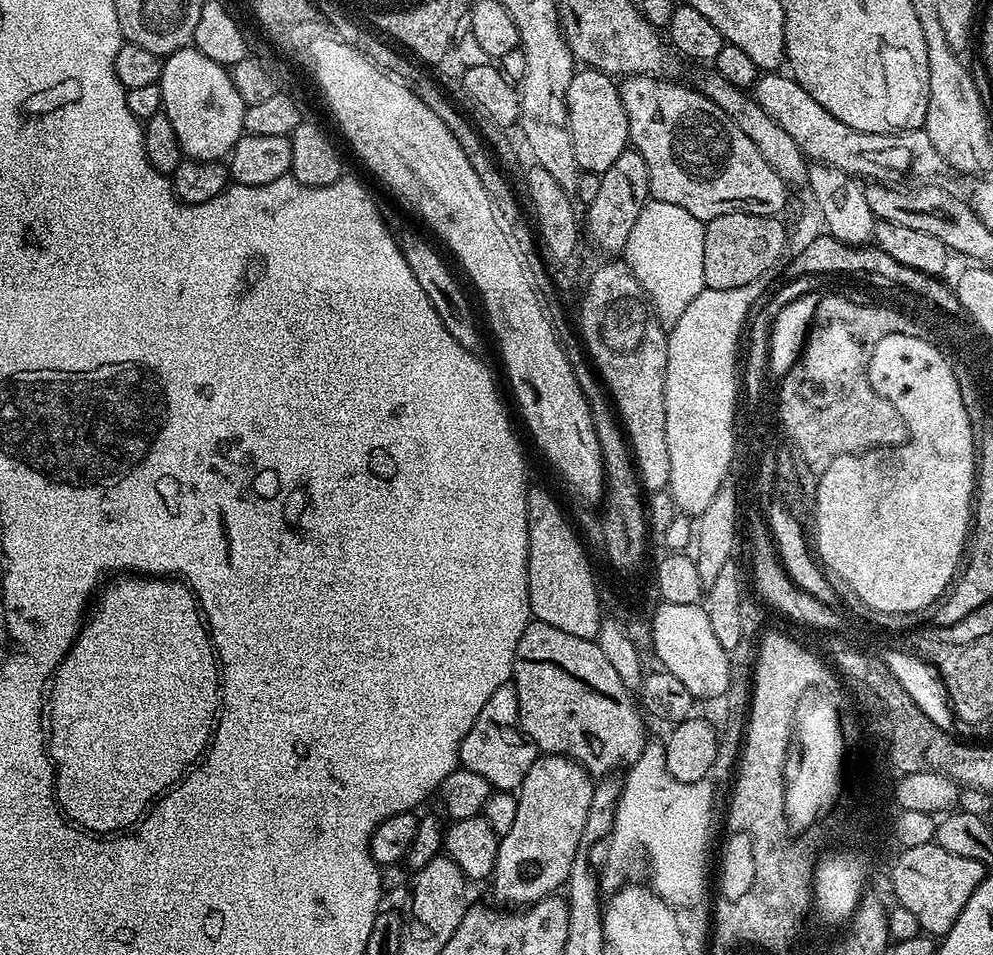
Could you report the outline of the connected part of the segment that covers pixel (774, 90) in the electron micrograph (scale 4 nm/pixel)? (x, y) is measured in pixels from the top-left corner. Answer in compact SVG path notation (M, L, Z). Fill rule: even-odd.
M776 70L769 71L767 74L761 75L754 85L754 99L762 110L766 110L766 114L770 114L770 118L774 118L782 126L782 130L786 130L786 134L790 134L790 138L794 138L794 142L798 144L800 149L804 151L809 161L818 164L829 164L831 168L837 168L846 173L847 176L855 176L857 178L865 178L869 176L872 182L892 182L895 176L904 176L911 170L916 176L928 176L924 178L932 178L939 168L945 167L945 162L938 154L938 150L934 150L934 142L930 142L930 138L922 130L913 130L911 132L898 132L883 136L882 134L870 134L869 132L859 132L850 126L846 126L846 122L838 122L838 118L834 118L834 114L830 114L822 106L818 106L818 102L814 102L814 98L810 98L810 94L806 94L806 90L802 90L802 86L798 81L792 79L791 75L784 74Z

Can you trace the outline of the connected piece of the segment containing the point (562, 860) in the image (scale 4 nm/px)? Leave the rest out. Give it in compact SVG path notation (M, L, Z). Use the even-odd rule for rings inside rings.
M547 754L537 755L536 761L530 766L530 770L526 770L526 778L520 783L518 795L520 797L514 801L514 807L517 814L514 817L514 826L510 832L500 836L500 845L498 846L498 854L496 855L496 865L490 877L490 885L492 884L492 896L497 900L495 903L500 906L527 906L529 904L537 904L539 900L544 900L548 896L553 895L557 891L556 887L567 885L568 875L570 874L570 866L574 862L574 854L580 845L582 838L582 830L586 826L586 814L590 814L590 806L592 805L592 789L594 787L593 777L589 776L583 768L574 760L569 760L566 756L549 756Z

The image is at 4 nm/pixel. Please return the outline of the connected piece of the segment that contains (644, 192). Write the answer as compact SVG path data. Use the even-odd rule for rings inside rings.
M625 150L618 154L618 159L610 170L599 173L598 194L594 202L586 205L585 214L582 216L582 228L592 239L596 248L601 248L604 254L623 253L624 247L628 245L630 230L634 230L634 222L638 222L638 214L642 214L644 205L650 199L648 190L648 171L642 154L634 150Z

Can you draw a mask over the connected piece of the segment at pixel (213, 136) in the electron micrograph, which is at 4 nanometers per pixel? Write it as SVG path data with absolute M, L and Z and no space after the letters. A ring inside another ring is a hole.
M195 46L179 48L172 52L164 60L164 69L159 78L159 86L162 90L162 111L166 118L174 125L174 134L178 134L180 151L189 160L218 160L223 161L232 151L232 147L245 135L244 110L245 102L242 94L232 81L231 71L225 65L206 58Z

